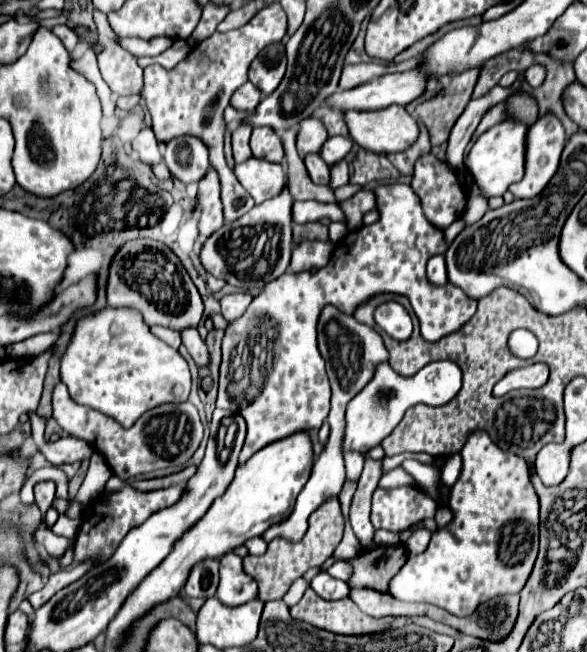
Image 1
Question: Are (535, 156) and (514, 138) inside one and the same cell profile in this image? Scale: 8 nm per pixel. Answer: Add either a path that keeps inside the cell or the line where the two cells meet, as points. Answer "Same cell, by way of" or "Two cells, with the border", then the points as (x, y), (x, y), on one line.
Two cells, with the border (509, 190), (509, 188), (514, 183), (518, 183), (518, 181), (522, 180), (522, 177), (525, 173), (525, 142), (529, 126)

